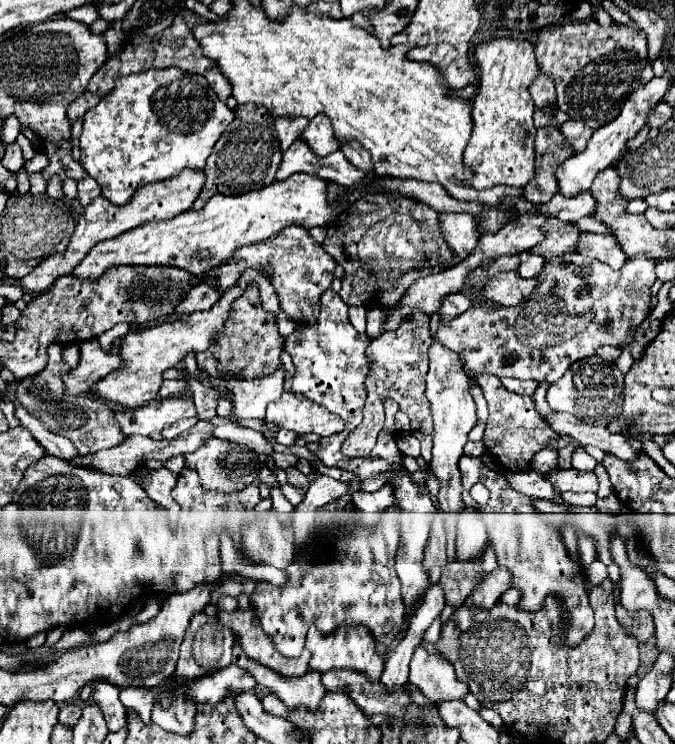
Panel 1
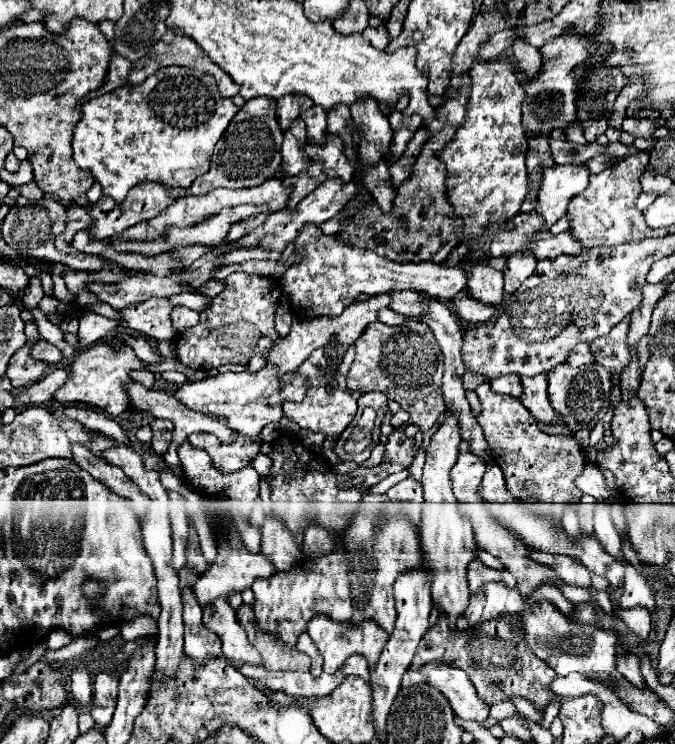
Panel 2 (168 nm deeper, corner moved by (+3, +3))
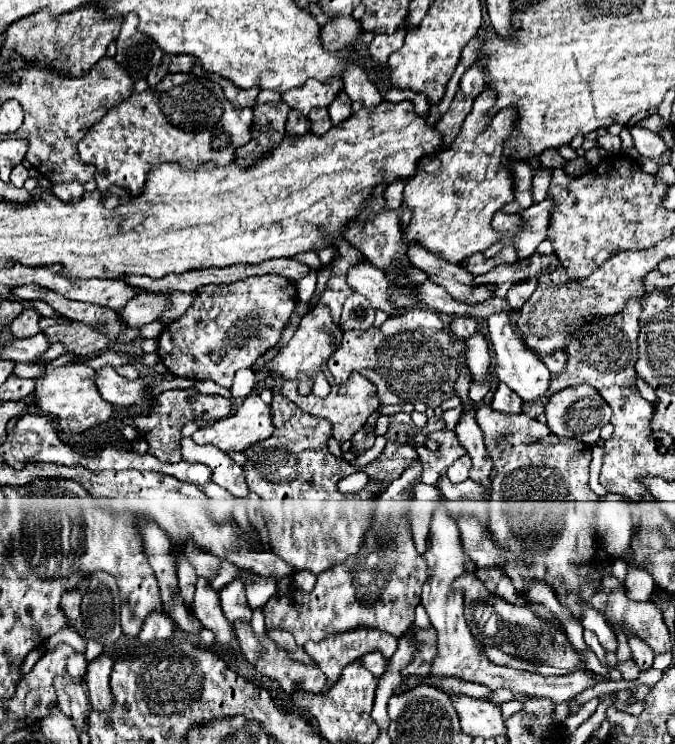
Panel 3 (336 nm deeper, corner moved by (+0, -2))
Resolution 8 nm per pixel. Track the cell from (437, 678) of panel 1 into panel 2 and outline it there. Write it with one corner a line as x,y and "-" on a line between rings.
426,664
420,668
420,674
426,676
430,686
438,688
448,698
458,718
476,722
484,722
488,718
490,706
478,698
476,688
464,670
448,664

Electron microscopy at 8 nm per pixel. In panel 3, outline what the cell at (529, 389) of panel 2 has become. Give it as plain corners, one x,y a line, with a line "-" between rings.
497,311
487,319
487,323
489,323
489,339
491,339
493,351
495,351
495,373
497,373
499,381
503,381
509,389
513,389
523,401
541,401
541,399
545,399
545,395
549,391
551,373
547,371
545,363
539,361
539,357
535,353
525,349
519,335
515,335
515,331
511,327
511,321
509,321
509,313
507,311

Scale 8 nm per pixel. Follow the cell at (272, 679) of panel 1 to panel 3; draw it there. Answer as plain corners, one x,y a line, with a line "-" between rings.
203,577
197,581
193,611
195,611
195,617
201,621
201,625
215,633
217,643
221,643
225,647
229,647
233,643
235,633
233,633
231,623
223,615
219,593
215,589
211,589
207,585
207,579
203,579

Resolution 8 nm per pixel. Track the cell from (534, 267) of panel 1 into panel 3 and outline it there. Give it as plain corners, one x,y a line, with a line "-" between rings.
527,279
527,281
519,281
511,285
511,291
507,293
507,301
511,309
521,309
521,305
531,297
535,287
537,287
537,279

